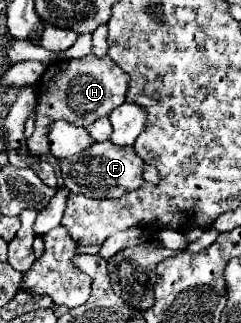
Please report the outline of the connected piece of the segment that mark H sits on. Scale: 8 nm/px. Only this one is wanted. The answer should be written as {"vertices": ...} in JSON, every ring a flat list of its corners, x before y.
{"vertices":[[93,54,77,60,59,60,49,64,47,72,37,82,37,108,35,108,35,132,27,138,27,148,33,156,47,156,49,130,55,120,65,120,75,126,89,126,101,116,109,116,117,106,125,102,129,76,115,66,109,56,97,58]]}

